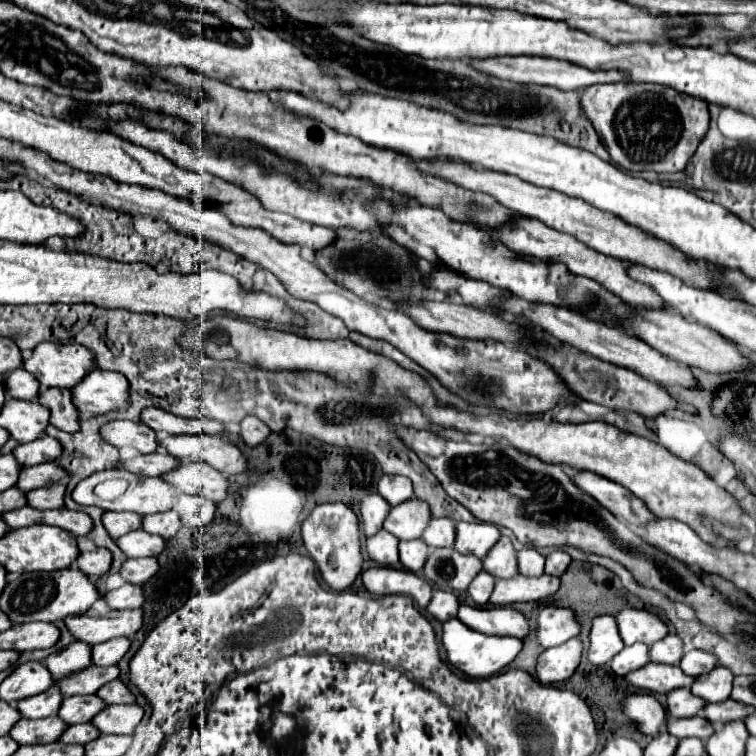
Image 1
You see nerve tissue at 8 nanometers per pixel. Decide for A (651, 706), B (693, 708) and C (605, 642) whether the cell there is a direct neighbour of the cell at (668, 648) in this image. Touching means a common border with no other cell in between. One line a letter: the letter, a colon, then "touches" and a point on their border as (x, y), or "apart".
A: apart
B: apart
C: apart

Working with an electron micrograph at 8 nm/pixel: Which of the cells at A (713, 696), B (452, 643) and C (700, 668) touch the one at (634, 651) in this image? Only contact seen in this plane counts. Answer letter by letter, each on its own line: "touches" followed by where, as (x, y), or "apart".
A: apart
B: apart
C: apart

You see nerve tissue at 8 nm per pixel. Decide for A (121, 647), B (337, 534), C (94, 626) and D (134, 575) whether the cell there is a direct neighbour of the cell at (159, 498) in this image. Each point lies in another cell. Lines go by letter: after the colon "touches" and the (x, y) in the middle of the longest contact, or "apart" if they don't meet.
A: apart
B: apart
C: apart
D: apart

